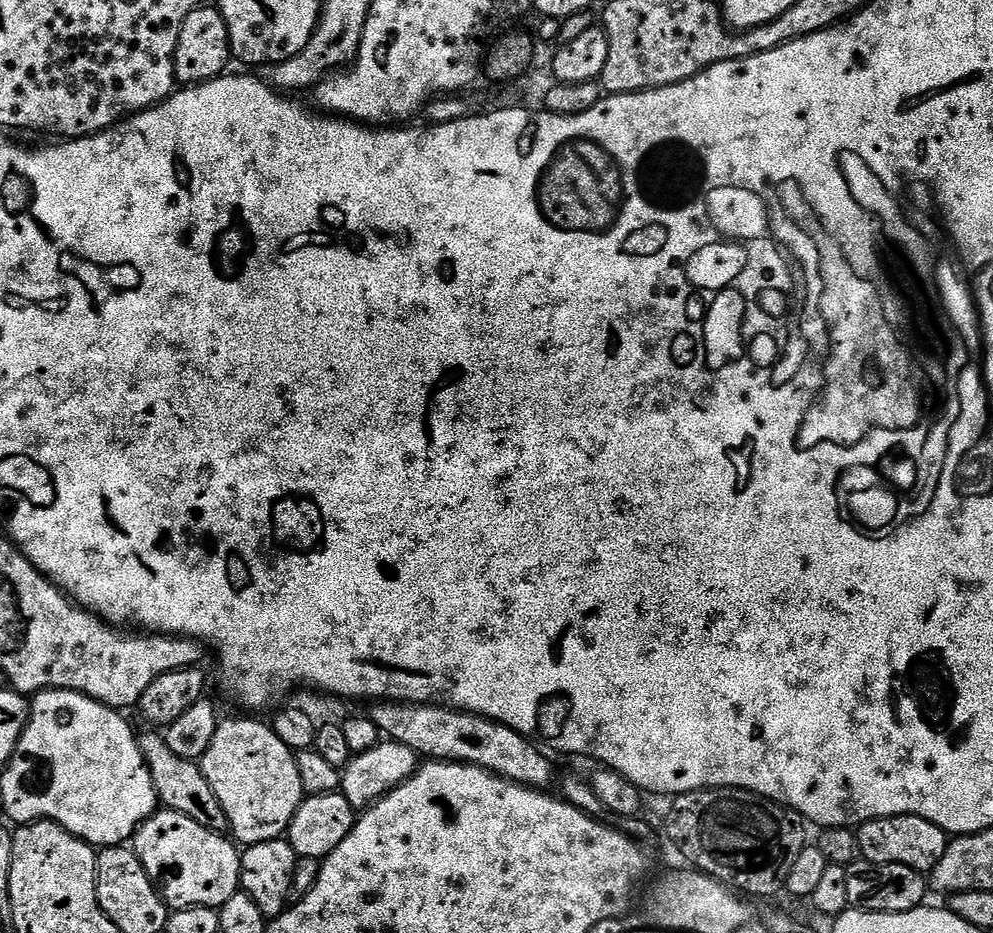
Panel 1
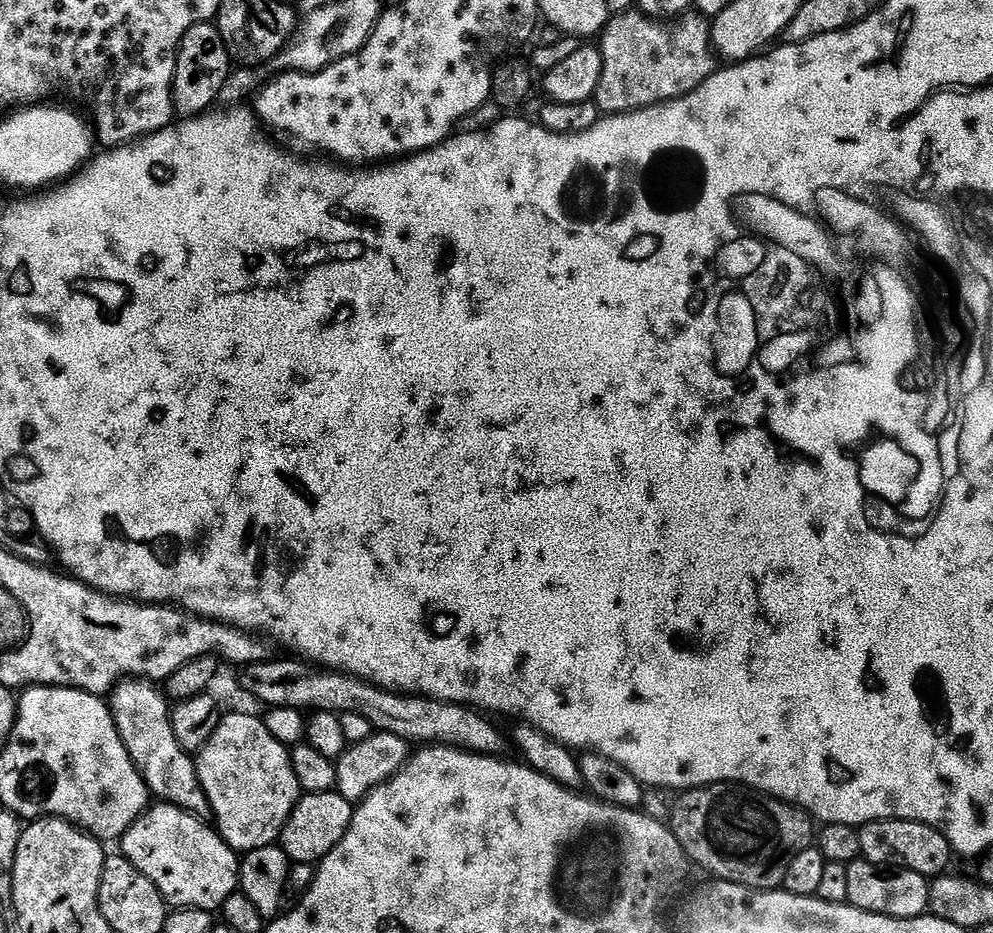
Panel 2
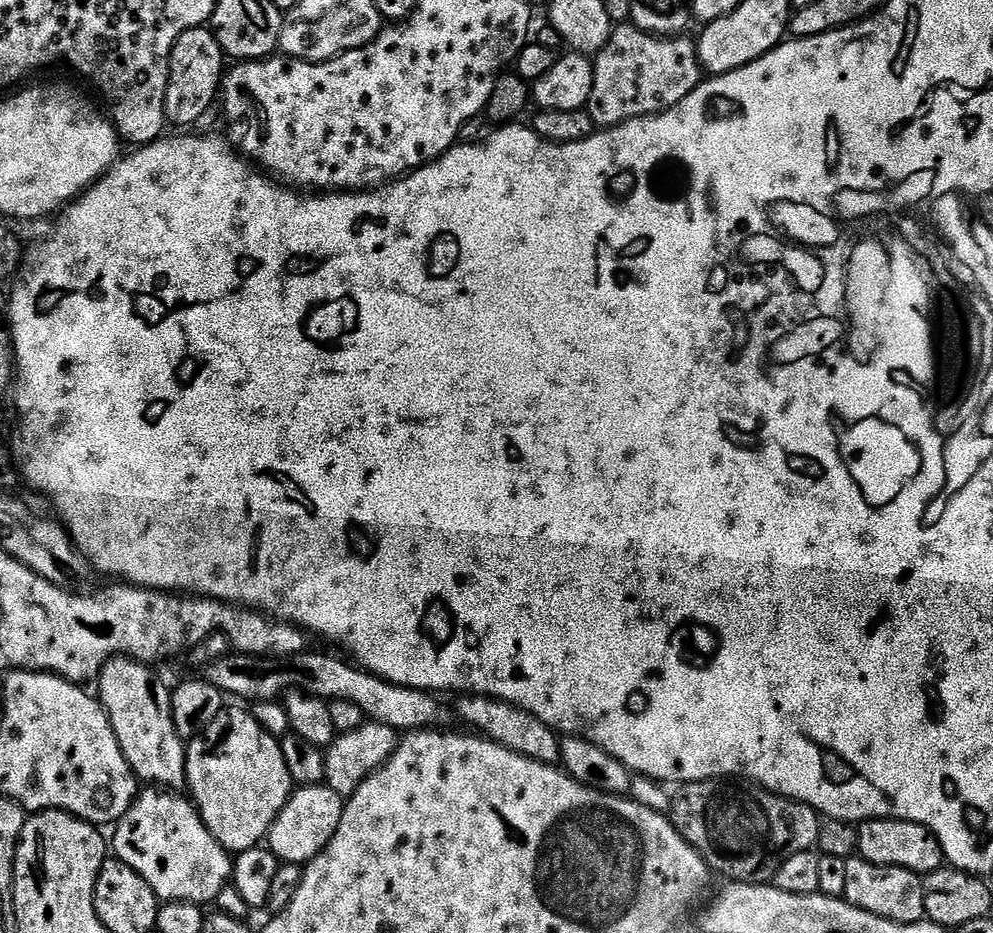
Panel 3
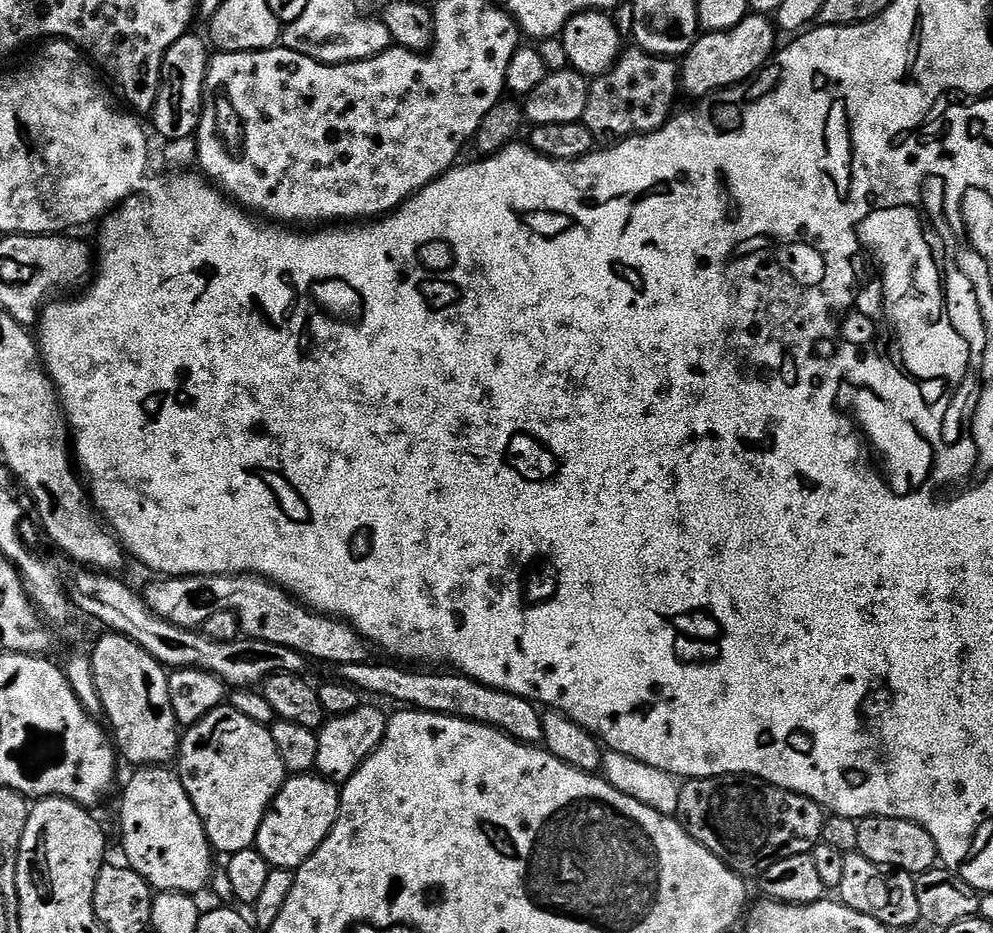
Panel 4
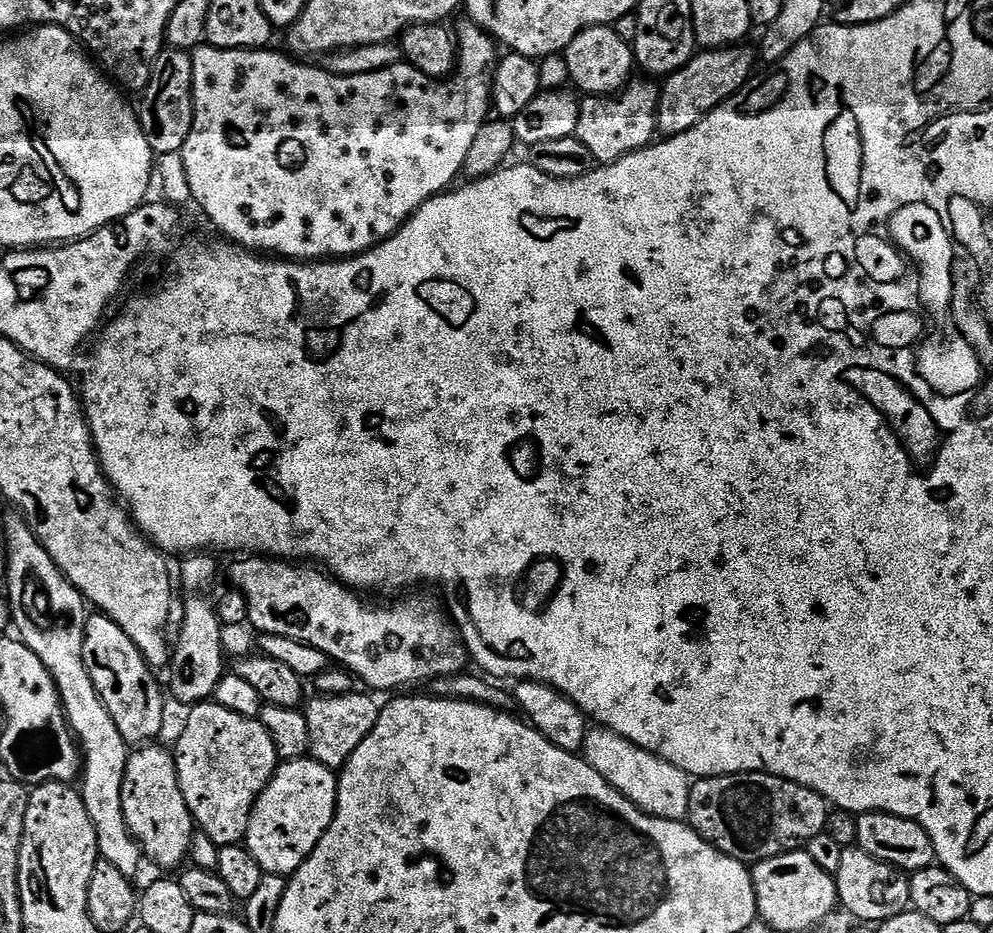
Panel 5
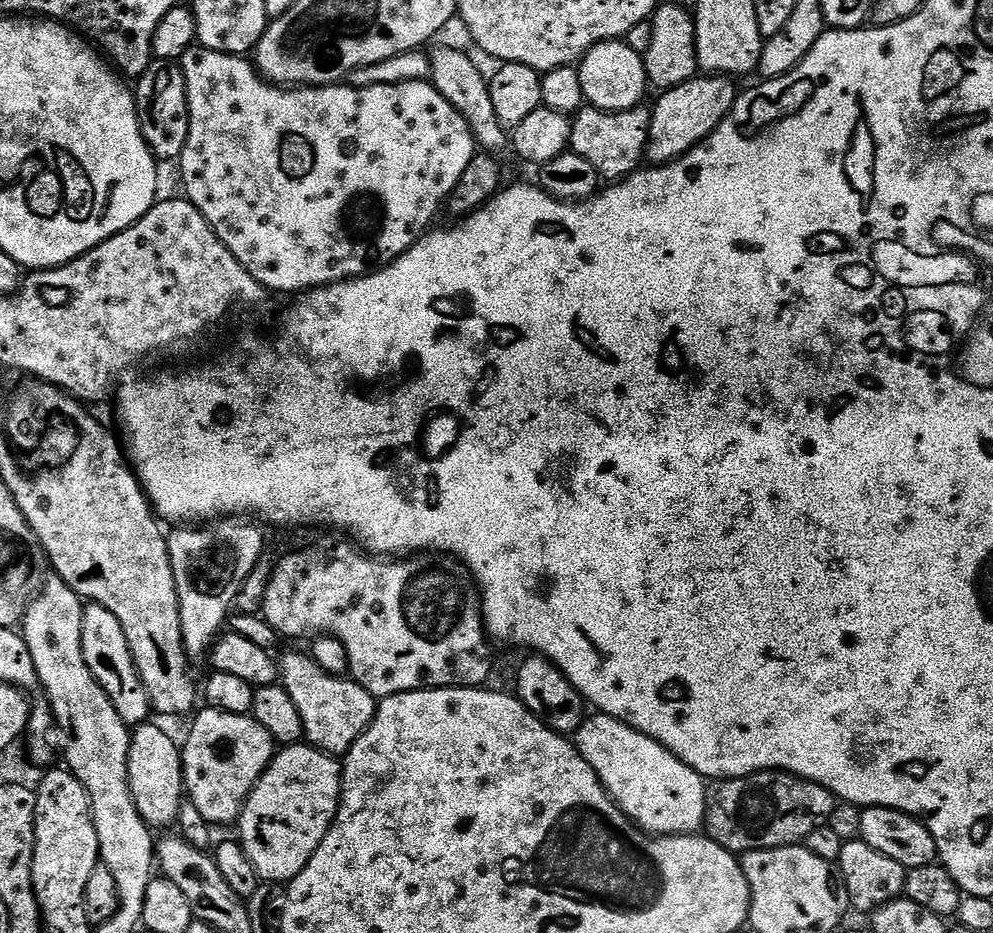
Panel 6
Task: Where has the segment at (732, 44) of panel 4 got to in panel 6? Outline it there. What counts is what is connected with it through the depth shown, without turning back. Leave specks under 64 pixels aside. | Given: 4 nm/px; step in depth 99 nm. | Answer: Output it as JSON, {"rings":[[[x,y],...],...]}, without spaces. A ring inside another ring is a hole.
{"rings":[[[697,74],[659,93],[656,105],[651,105],[652,121],[648,131],[647,159],[653,165],[669,164],[684,156],[696,144],[703,144],[734,106],[738,95],[733,81],[719,74]]]}

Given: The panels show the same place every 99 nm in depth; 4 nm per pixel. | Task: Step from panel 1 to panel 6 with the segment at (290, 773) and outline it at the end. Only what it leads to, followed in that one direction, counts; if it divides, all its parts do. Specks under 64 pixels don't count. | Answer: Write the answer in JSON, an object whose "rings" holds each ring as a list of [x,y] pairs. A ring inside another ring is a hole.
{"rings":[[[207,706],[201,707],[201,712],[195,713],[196,721],[192,724],[192,729],[188,732],[188,737],[185,738],[184,744],[182,740],[182,751],[180,753],[180,763],[184,765],[184,791],[186,793],[187,803],[194,806],[194,810],[198,810],[198,814],[202,814],[202,818],[206,818],[206,822],[210,826],[216,824],[232,824],[235,825],[240,819],[240,812],[244,808],[244,802],[247,800],[248,795],[252,793],[253,786],[258,782],[258,778],[268,768],[274,755],[274,742],[270,738],[270,734],[264,727],[258,726],[256,719],[252,715],[239,716],[238,714],[226,714],[217,708],[209,708]]]}

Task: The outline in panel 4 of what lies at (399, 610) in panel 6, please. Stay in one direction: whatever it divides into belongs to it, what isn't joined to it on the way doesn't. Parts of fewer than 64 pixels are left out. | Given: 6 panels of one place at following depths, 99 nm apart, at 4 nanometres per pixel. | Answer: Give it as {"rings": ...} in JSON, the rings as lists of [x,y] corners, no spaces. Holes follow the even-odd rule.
{"rings":[[[170,576],[153,580],[156,581],[143,590],[143,600],[154,615],[179,628],[200,630],[215,612],[235,612],[240,631],[249,640],[293,648],[309,661],[321,660],[329,666],[369,659],[369,645],[348,623],[334,616],[313,614],[279,584],[271,584],[261,576]]]}

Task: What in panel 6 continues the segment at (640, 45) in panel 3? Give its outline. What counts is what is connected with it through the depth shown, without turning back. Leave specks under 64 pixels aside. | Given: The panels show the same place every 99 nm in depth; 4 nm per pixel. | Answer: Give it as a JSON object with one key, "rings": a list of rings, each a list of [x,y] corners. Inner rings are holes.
{"rings":[[[585,106],[571,117],[571,121],[571,152],[586,158],[586,162],[590,162],[590,166],[594,166],[596,173],[605,181],[622,180],[641,167],[648,151],[648,131],[652,121],[652,113],[647,107],[607,112],[601,108]]]}

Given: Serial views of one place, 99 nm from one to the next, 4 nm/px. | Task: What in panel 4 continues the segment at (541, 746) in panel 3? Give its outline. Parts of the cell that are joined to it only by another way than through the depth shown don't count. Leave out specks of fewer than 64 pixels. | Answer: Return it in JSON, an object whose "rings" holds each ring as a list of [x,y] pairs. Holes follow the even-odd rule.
{"rings":[[[363,660],[335,665],[335,679],[342,684],[349,684],[351,688],[357,688],[362,694],[368,695],[369,692],[372,696],[393,700],[396,706],[407,706],[417,712],[446,714],[497,728],[499,732],[505,732],[510,738],[520,740],[524,744],[539,745],[544,739],[541,709],[533,701],[522,698],[518,694],[510,694],[485,684],[479,684],[474,678],[455,670],[407,672],[404,669],[407,667],[396,662],[388,662],[392,664],[372,663]]]}

